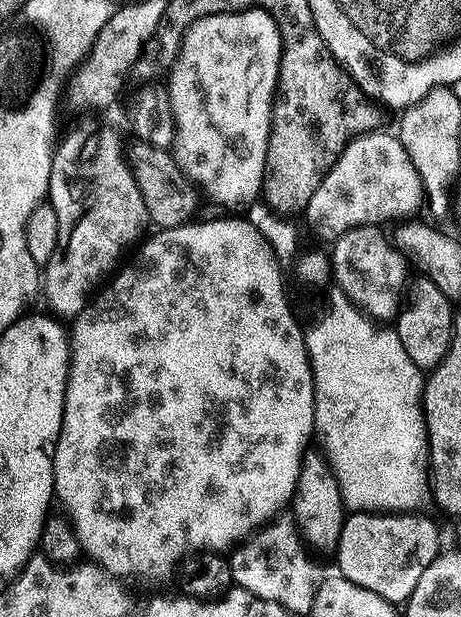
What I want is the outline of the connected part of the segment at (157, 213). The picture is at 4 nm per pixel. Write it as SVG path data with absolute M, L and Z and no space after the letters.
M135 141L129 147L129 162L141 197L145 197L148 220L156 228L182 227L196 218L200 188L179 166L179 160L166 147L154 147L151 143Z

